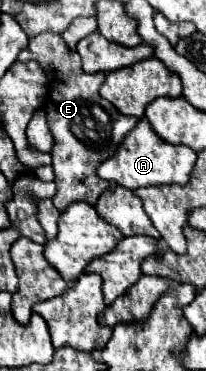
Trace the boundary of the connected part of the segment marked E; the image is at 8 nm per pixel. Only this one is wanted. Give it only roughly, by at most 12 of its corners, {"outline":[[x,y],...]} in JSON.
{"outline":[[61,34],[29,38],[19,62],[49,78],[53,204],[97,204],[97,176],[137,118],[99,96]]}

